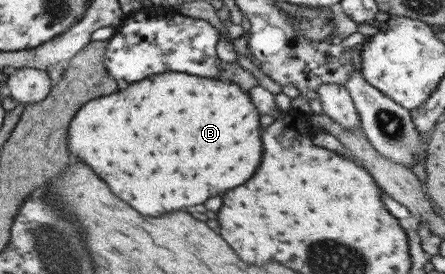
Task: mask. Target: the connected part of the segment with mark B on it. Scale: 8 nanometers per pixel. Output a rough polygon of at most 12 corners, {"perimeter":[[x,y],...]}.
{"perimeter":[[158,74],[94,98],[68,148],[146,216],[244,184],[258,112]]}

